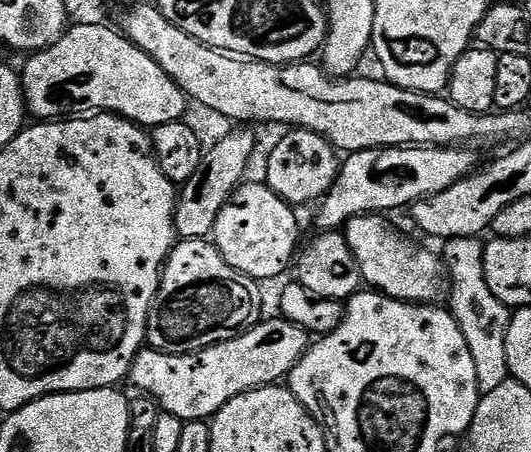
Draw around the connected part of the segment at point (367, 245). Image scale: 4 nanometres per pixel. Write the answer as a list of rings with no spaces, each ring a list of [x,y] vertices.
[[[383,214],[354,216],[345,226],[349,250],[361,266],[363,283],[368,289],[404,300],[407,304],[434,305],[439,295],[445,292],[445,269],[442,259],[427,248],[418,248],[406,240]]]

